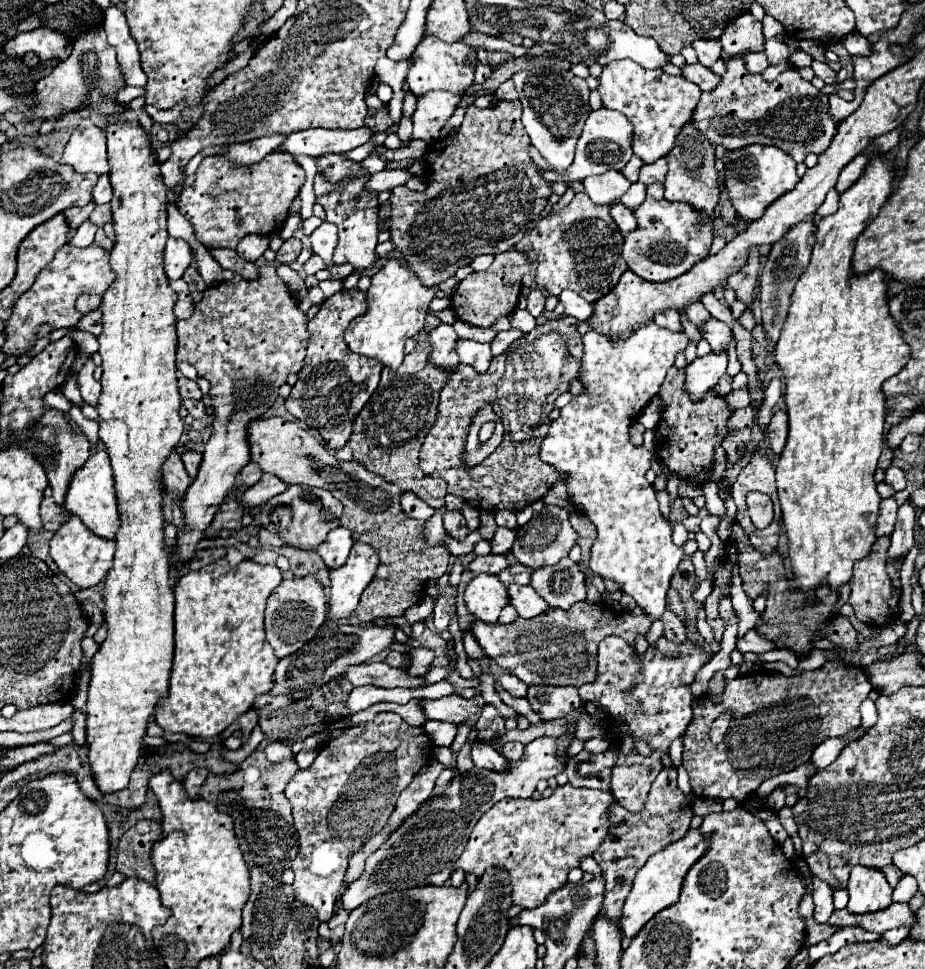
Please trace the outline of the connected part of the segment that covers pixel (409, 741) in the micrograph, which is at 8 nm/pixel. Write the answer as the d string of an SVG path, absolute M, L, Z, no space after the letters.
M384 711L378 713L370 723L352 725L350 729L342 731L342 735L322 745L314 763L308 769L300 769L286 785L284 793L292 803L294 825L298 829L300 841L298 855L292 863L292 871L296 875L292 887L296 891L296 899L314 907L320 921L328 921L336 909L348 869L348 859L352 853L360 851L364 839L372 839L376 831L386 827L396 807L398 795L412 783L418 769L428 763L432 757L432 747L434 745L422 727L412 727L400 715Z

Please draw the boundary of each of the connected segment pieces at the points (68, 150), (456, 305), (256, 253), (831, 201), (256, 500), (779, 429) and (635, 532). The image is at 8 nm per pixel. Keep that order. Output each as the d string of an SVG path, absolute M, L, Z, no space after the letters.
M96 125L76 127L64 147L62 163L74 167L76 173L108 173L106 133Z
M510 249L506 253L500 253L494 257L494 263L484 273L470 273L466 279L462 279L452 293L450 309L454 315L474 327L490 327L494 319L502 315L510 315L516 309L520 289L522 289L522 277L532 271L532 261L524 251Z
M246 235L236 251L244 261L256 261L258 257L262 257L262 253L268 249L268 237L260 237L260 235Z
M830 189L828 191L828 195L826 195L826 201L820 205L820 209L816 211L816 215L818 217L826 217L826 215L830 215L830 213L834 213L836 209L838 209L838 191L836 189Z
M264 473L262 479L260 479L256 485L248 487L248 489L242 493L242 503L244 503L244 505L250 505L250 507L256 507L256 505L266 503L270 497L274 497L274 495L286 491L286 489L288 489L288 485L286 485L282 479L278 479L276 475Z
M780 409L780 411L776 411L772 415L772 421L770 421L768 429L766 429L766 435L770 439L772 451L776 455L780 455L782 453L782 447L786 443L786 435L788 435L788 417L786 417L786 411Z
M650 323L634 331L630 339L620 345L612 345L604 335L596 331L588 331L582 337L582 343L584 357L580 367L580 381L586 387L586 393L576 395L566 407L560 409L560 417L550 423L548 435L542 441L540 459L568 475L566 483L572 501L598 527L598 537L592 545L590 569L602 579L616 581L622 593L634 597L648 615L658 619L666 609L666 594L672 575L676 573L680 561L696 551L696 541L688 539L684 545L676 545L672 541L672 523L660 513L656 493L644 477L650 469L652 453L646 451L646 447L634 447L628 439L628 429L630 423L648 405L648 401L658 395L660 385L668 369L674 365L676 355L686 349L688 337L684 333L672 333L658 327L656 323Z

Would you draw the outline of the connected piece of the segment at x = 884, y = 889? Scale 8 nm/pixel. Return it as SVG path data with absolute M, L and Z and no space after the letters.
M856 865L848 879L848 911L874 913L892 905L892 887L884 873L864 865Z

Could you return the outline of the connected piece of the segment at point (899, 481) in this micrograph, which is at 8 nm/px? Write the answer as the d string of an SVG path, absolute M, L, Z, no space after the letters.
M892 465L886 469L886 479L884 479L884 481L886 481L890 487L894 487L894 491L904 489L904 487L902 487L902 485L904 485L904 479L906 479L906 477L904 477L904 471L902 471L902 469L892 467Z

